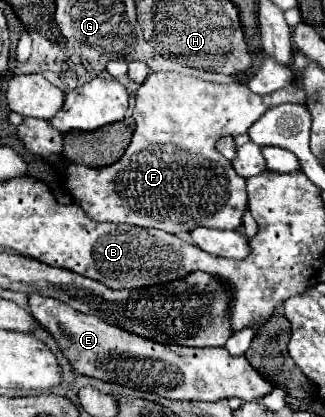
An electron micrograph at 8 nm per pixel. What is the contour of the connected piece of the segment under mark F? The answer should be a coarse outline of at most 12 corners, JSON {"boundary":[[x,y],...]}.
{"boundary":[[153,72],[109,166],[65,162],[61,132],[23,118],[95,222],[237,230],[245,178],[215,148],[295,84],[259,96]]}

